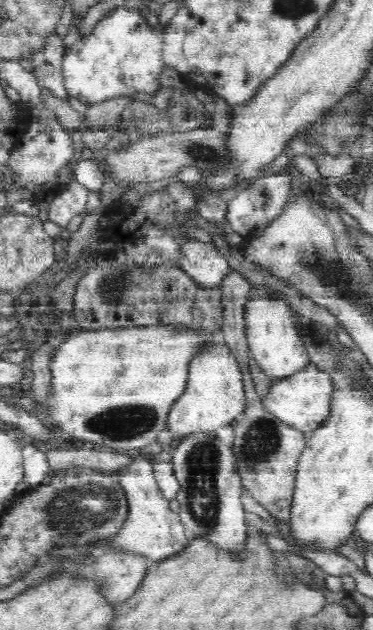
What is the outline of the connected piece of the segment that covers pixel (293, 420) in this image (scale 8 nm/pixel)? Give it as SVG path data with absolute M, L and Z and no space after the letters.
M310 362L298 375L275 381L273 392L269 392L269 396L263 398L262 402L267 411L277 415L277 418L285 424L310 434L330 422L331 412L334 410L335 392L338 391L336 385L332 373L327 373Z

